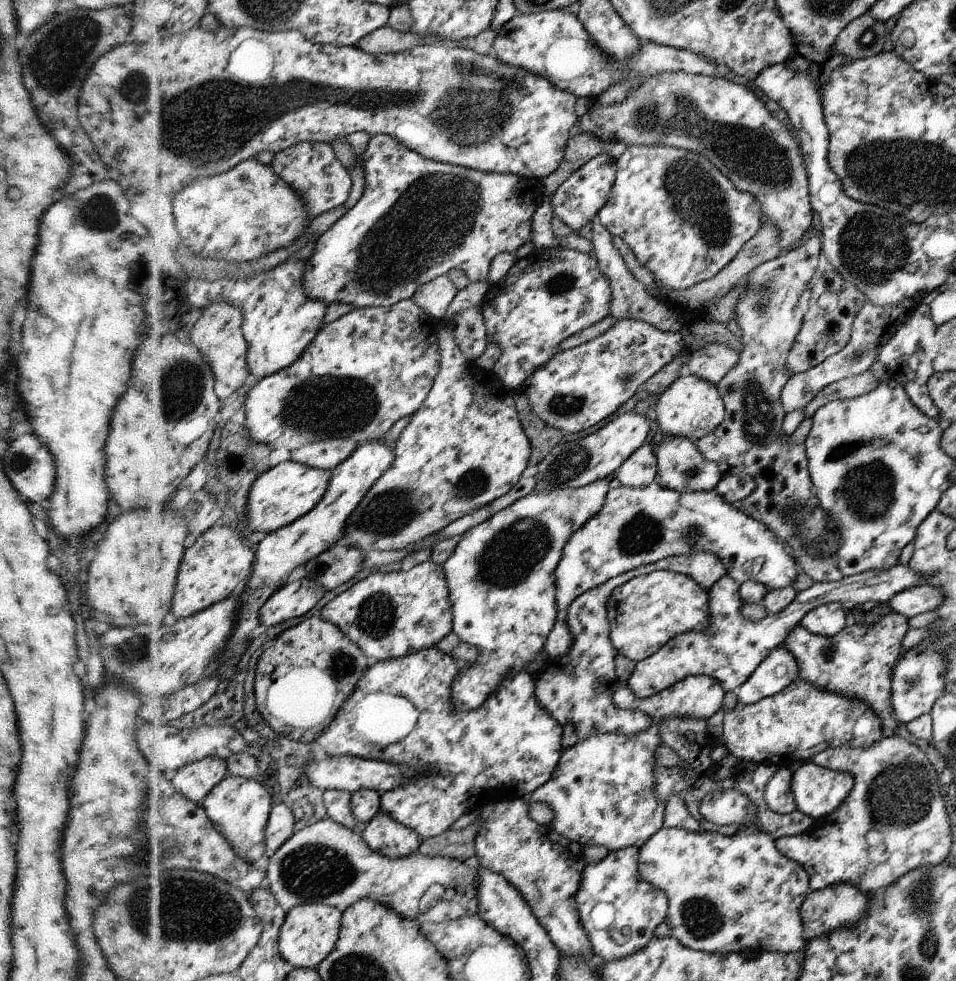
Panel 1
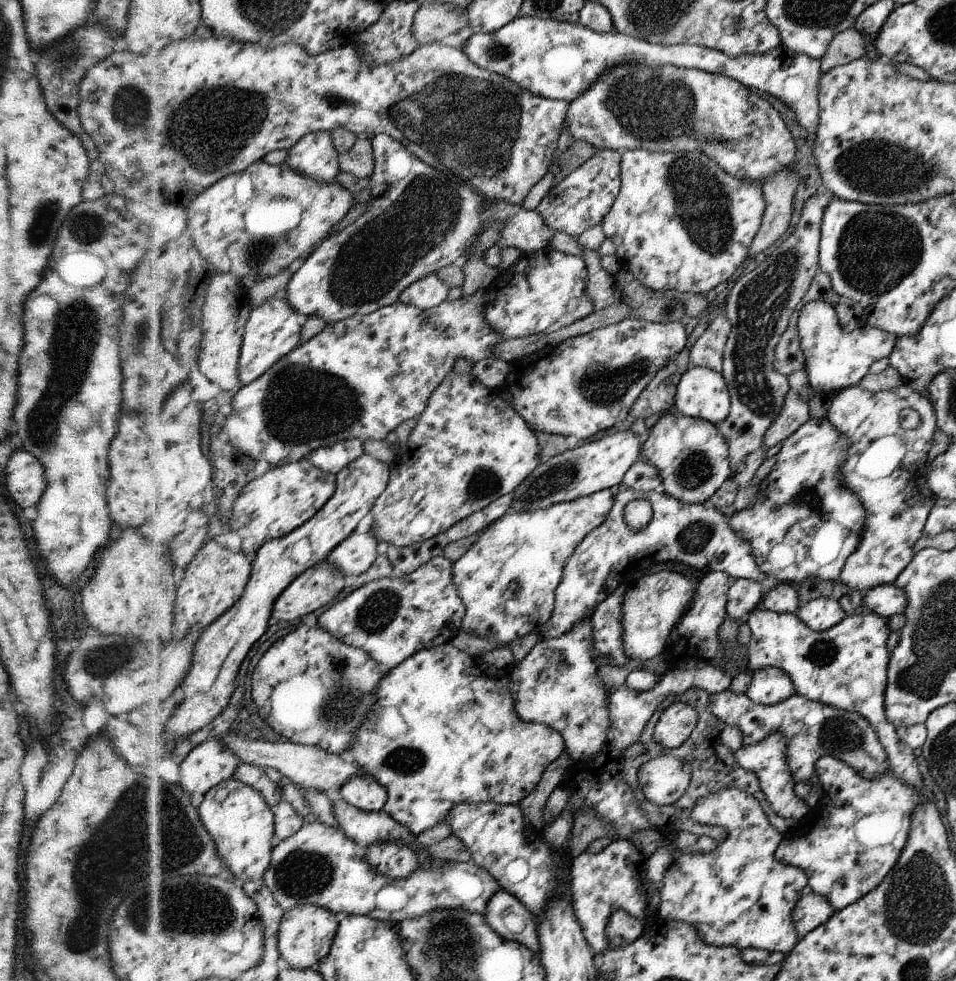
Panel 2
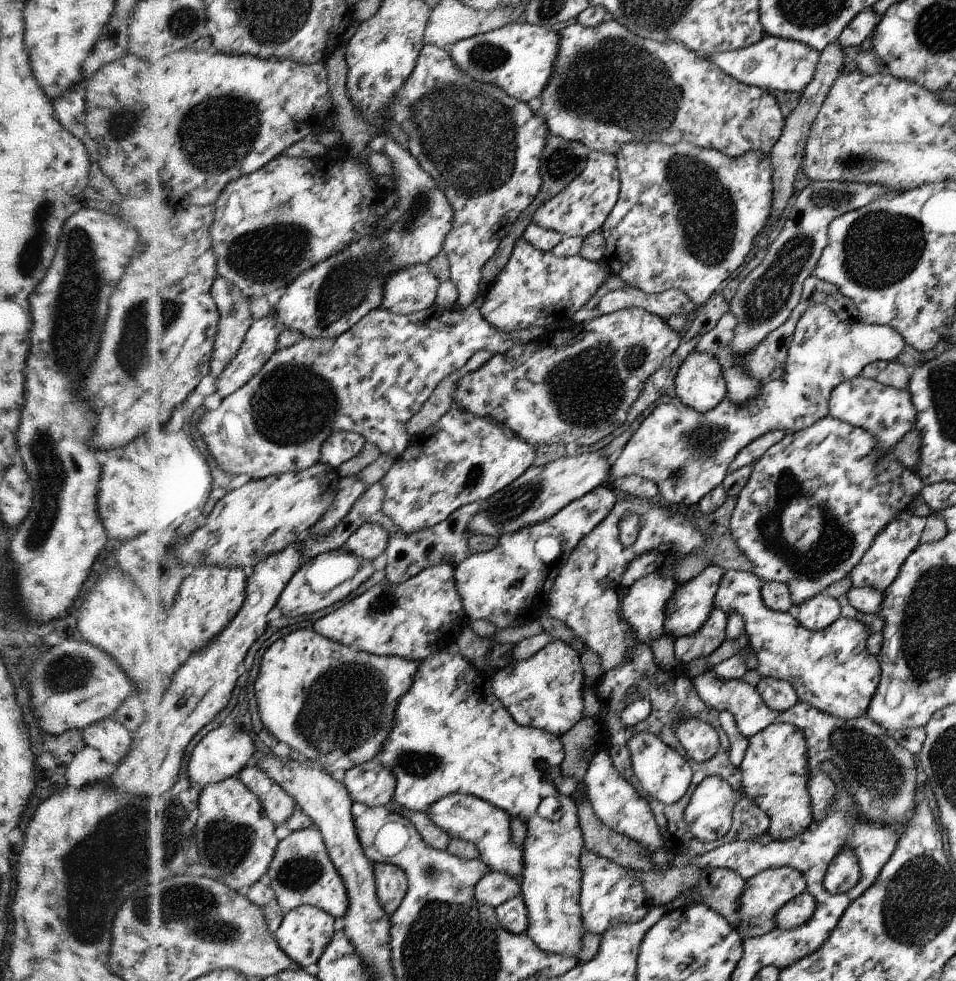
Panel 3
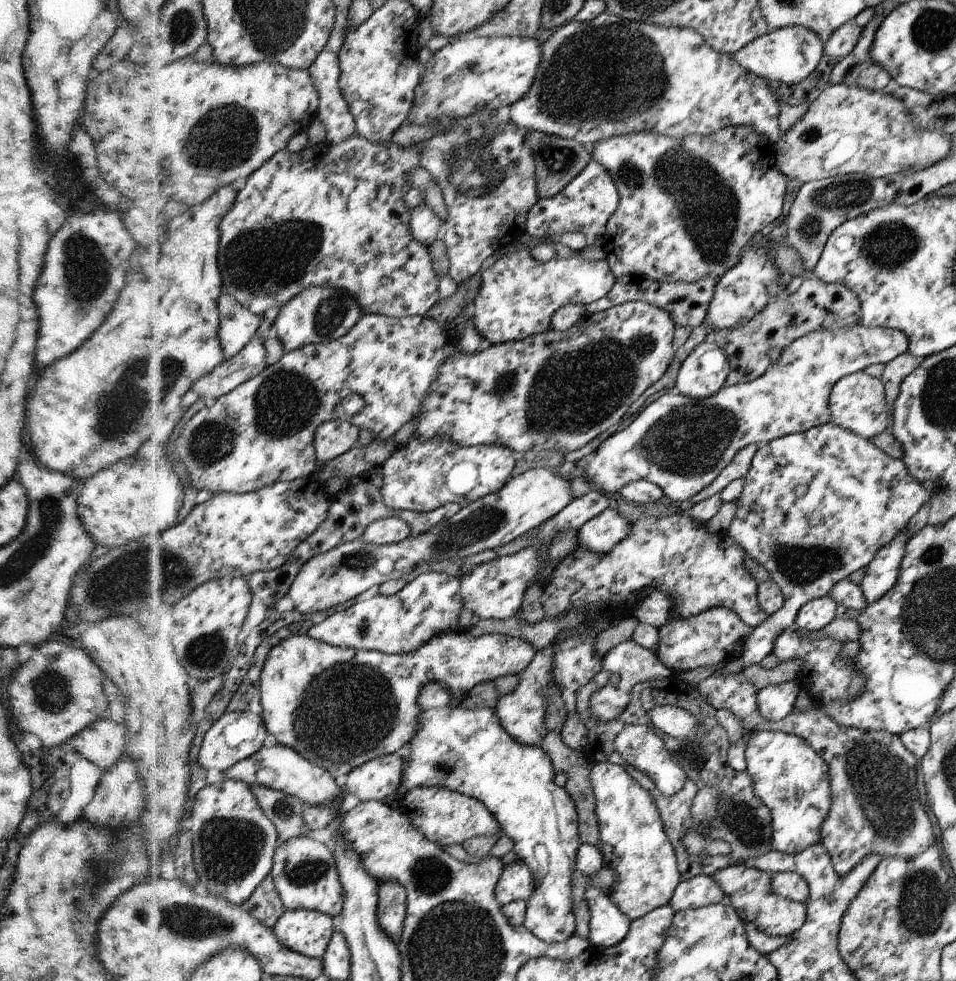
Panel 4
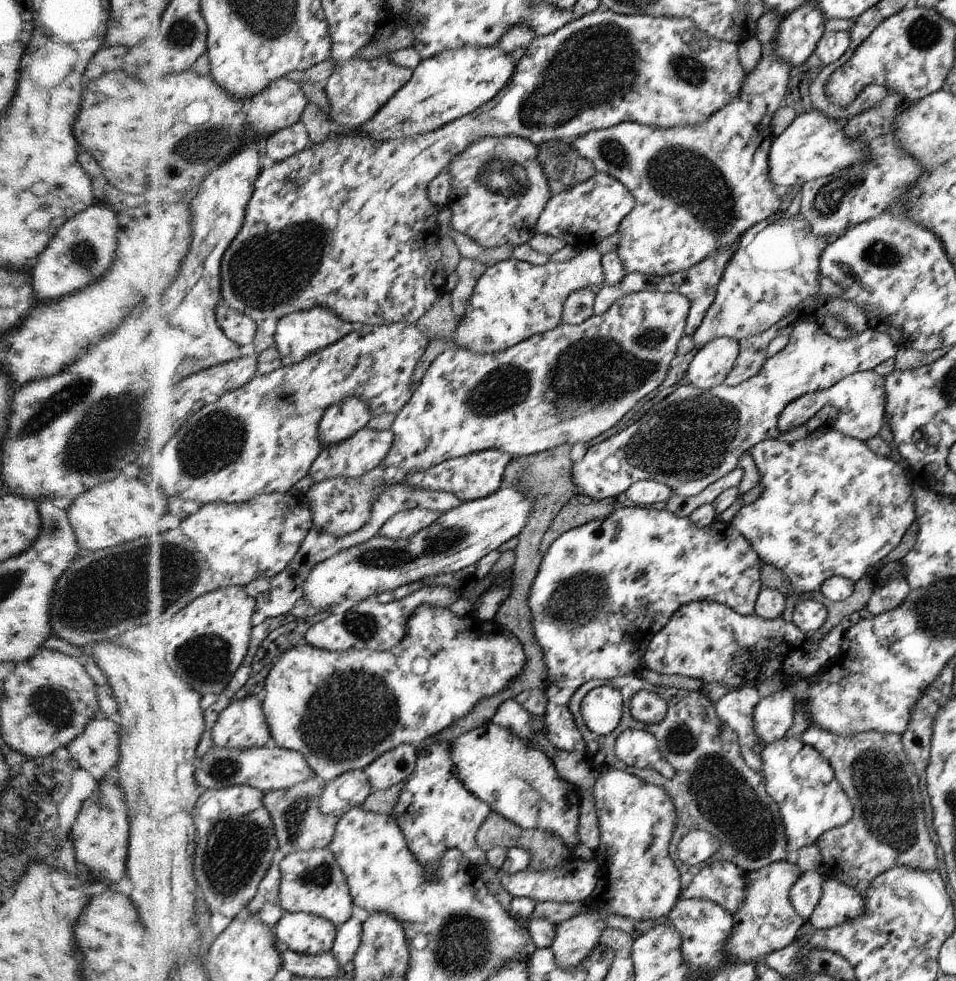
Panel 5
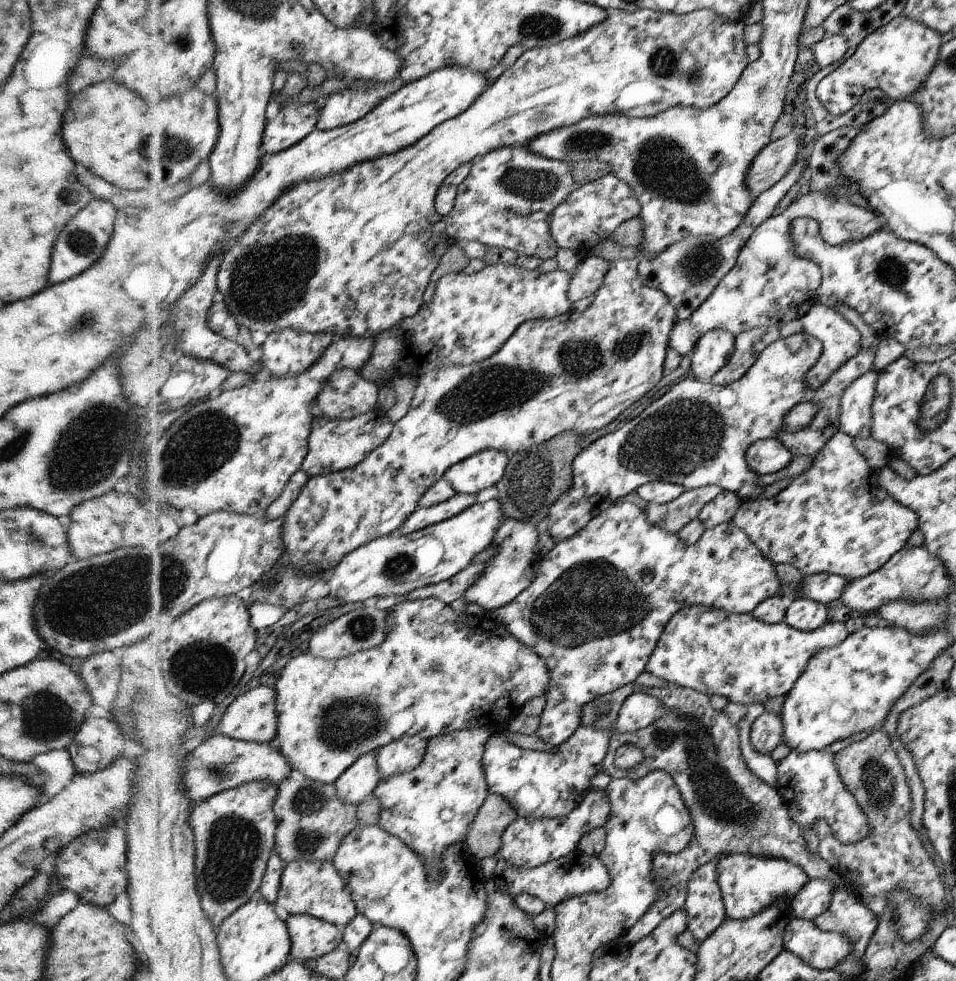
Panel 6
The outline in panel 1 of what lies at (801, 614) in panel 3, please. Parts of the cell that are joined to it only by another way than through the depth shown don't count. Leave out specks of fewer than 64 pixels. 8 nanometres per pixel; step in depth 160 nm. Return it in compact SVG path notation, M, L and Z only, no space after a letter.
M839 602L817 606L802 620L804 628L815 635L834 636L846 626L845 606Z

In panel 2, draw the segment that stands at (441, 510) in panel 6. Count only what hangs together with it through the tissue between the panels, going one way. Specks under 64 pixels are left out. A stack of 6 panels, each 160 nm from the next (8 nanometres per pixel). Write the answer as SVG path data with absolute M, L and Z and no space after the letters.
M372 530L363 534L354 533L333 550L328 560L338 565L346 576L358 576L373 567L383 547Z

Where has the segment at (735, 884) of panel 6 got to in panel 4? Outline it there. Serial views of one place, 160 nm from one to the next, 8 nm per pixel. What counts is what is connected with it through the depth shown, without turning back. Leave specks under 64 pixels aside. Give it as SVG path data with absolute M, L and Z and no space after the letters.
M698 875L682 881L677 886L673 901L669 905L677 911L697 909L725 902L725 891L711 875Z

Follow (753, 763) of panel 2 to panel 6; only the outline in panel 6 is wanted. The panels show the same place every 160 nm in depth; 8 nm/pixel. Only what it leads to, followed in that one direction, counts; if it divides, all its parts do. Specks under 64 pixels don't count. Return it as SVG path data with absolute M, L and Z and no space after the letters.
M840 746L809 752L791 750L777 765L776 790L792 812L794 822L803 831L812 829L816 820L826 820L837 840L850 844L861 842L870 834L869 816L862 811L856 796L848 790L838 774L834 753Z

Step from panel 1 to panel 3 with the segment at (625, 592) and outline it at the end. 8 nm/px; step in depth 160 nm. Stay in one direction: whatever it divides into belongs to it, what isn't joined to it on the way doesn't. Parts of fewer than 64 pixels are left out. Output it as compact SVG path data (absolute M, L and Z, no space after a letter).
M657 572L650 573L636 581L628 588L621 600L621 616L632 626L636 638L649 646L658 637L664 636L666 622L666 606L674 598L678 590L677 582L672 578L660 578Z

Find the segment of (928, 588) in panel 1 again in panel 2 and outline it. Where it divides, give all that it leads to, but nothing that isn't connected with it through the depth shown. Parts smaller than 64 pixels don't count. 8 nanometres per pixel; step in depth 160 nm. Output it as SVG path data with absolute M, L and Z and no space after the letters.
M894 584L880 585L863 592L860 602L864 602L872 613L846 615L832 629L822 632L810 630L796 613L777 613L756 606L747 618L751 639L746 645L749 650L746 666L752 671L766 667L782 669L789 674L796 694L864 716L873 723L888 752L886 766L896 772L902 783L922 787L927 782L922 763L915 758L913 748L898 738L897 728L886 718L883 709L891 653L886 650L891 632L889 617L904 612L905 592Z

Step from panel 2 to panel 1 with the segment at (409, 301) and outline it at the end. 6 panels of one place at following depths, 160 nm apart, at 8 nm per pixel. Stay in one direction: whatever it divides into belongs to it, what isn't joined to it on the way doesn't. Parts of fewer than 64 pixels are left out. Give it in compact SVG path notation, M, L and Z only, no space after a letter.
M446 275L433 278L422 285L412 296L412 300L426 313L443 323L453 298L460 292Z

